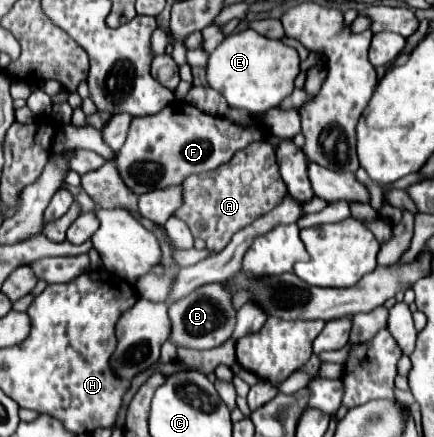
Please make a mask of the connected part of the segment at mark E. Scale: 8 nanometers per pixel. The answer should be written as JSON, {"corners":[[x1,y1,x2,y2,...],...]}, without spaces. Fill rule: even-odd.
{"corners":[[245,29,245,31,239,31,239,33,225,37,223,43,211,53,209,65,207,65,207,83,215,91,221,91,231,107,247,109,251,115,259,115,259,113,265,113,265,111,277,107,287,95,293,93,295,77,299,75,299,63,301,63,299,53,293,47,285,45,283,41,267,39,253,29]]}

